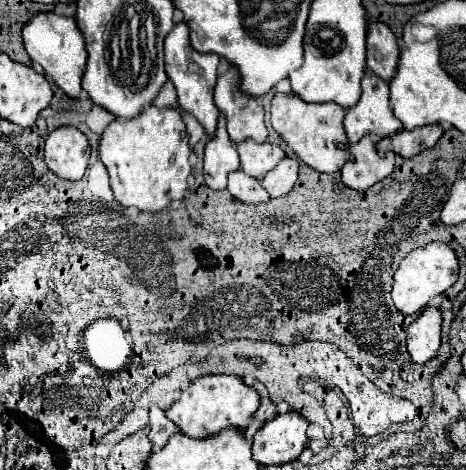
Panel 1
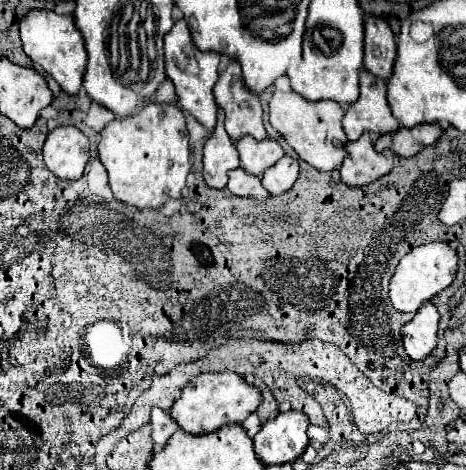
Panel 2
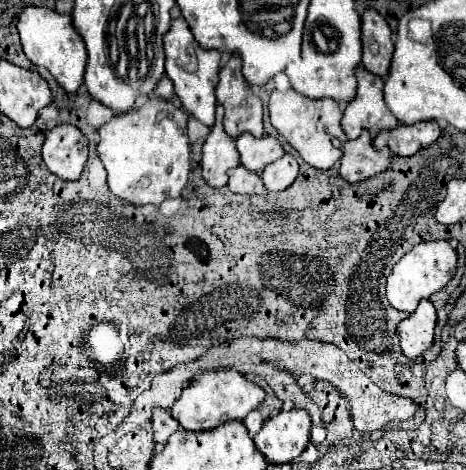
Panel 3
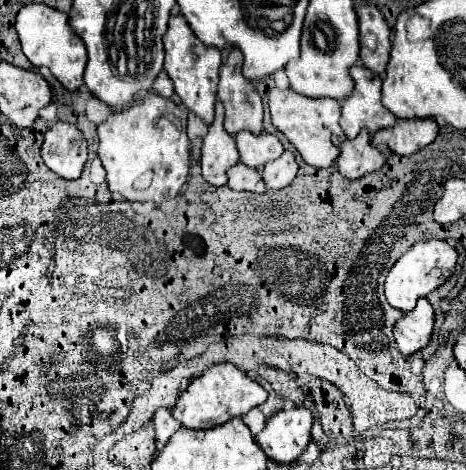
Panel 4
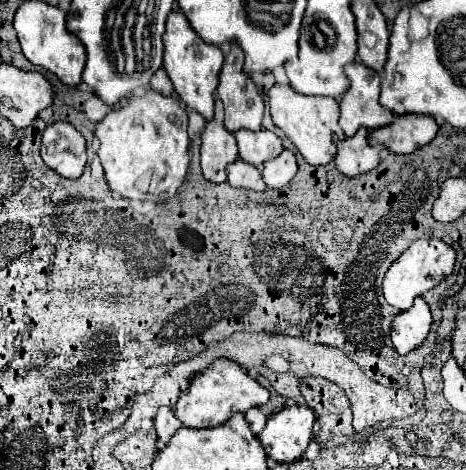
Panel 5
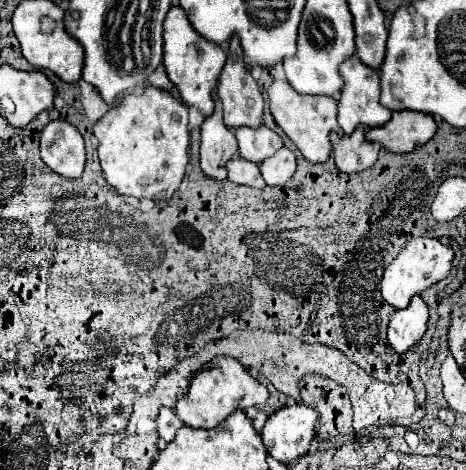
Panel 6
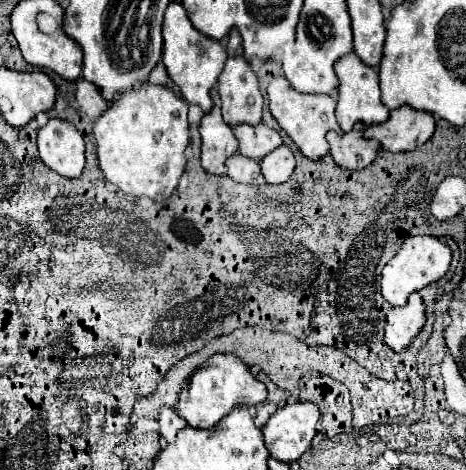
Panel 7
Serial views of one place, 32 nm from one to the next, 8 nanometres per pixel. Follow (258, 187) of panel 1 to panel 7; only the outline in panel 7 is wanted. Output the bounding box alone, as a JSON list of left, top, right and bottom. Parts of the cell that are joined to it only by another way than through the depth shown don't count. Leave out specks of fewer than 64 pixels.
[226,154,264,186]

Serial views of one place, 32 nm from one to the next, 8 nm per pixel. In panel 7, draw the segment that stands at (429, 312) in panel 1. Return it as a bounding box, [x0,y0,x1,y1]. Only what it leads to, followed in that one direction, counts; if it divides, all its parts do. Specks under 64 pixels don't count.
[386,292,426,352]

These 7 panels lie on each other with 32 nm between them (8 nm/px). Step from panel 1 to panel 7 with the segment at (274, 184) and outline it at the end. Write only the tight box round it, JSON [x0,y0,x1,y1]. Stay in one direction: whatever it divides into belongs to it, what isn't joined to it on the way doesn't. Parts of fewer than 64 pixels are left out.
[260,144,296,184]

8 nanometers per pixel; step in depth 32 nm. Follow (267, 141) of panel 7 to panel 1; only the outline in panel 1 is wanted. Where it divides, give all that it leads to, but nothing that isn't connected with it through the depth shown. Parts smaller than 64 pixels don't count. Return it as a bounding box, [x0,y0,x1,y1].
[236,140,284,180]

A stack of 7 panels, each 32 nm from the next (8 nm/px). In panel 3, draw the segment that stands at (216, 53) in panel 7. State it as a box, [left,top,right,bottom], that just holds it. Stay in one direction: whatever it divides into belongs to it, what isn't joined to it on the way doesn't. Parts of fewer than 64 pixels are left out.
[164,18,220,124]

